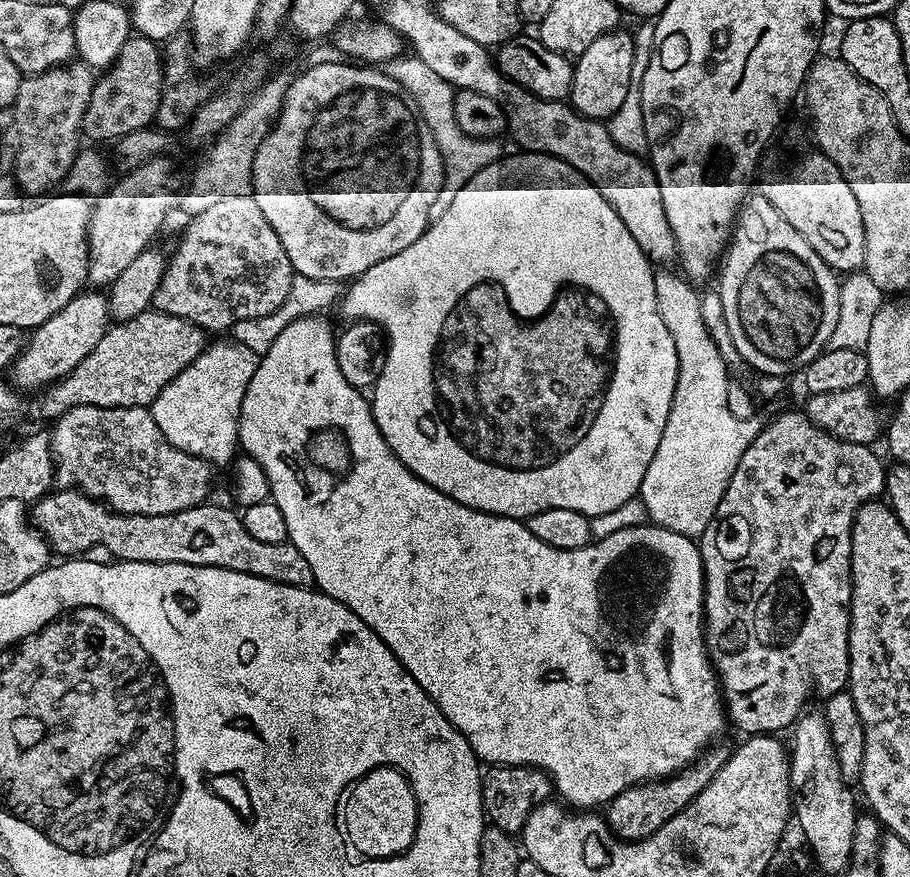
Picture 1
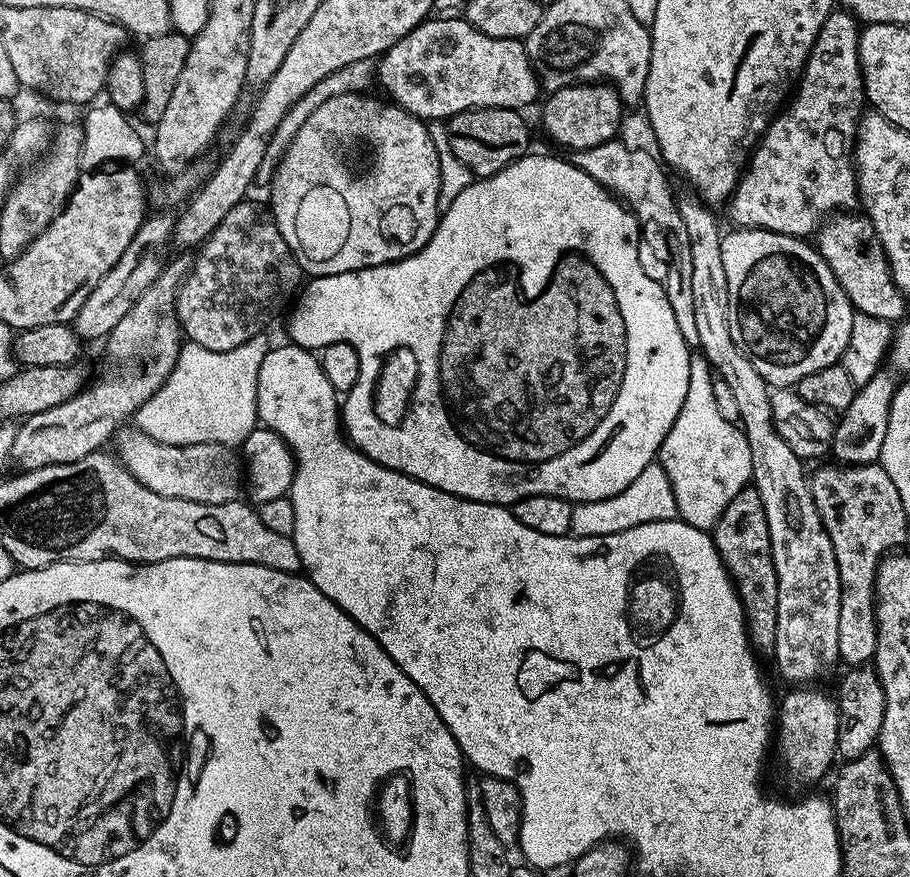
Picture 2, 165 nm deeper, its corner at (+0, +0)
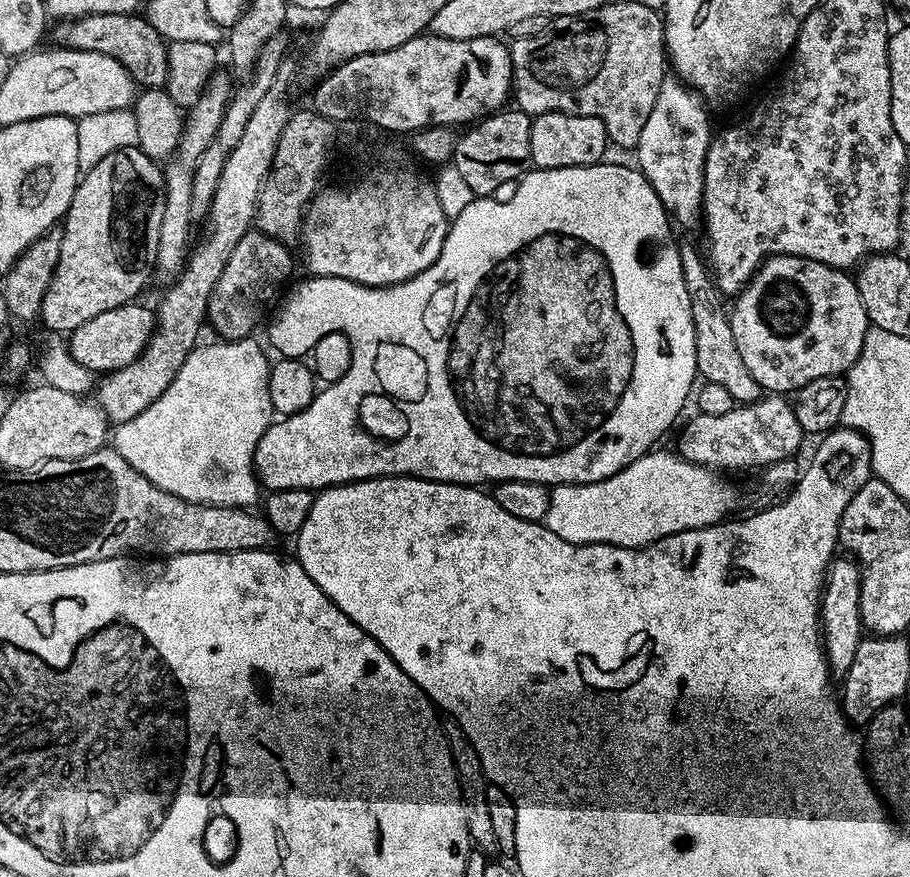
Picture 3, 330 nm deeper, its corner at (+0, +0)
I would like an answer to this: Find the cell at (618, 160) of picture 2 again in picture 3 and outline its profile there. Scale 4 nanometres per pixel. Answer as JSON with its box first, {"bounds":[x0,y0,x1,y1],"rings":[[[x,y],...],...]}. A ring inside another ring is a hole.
{"bounds":[679,241,762,405],"rings":[[[679,241],[680,261],[682,262],[682,270],[684,271],[684,281],[686,282],[686,294],[690,294],[690,306],[692,307],[692,317],[694,318],[694,334],[696,335],[696,371],[707,383],[714,386],[723,386],[730,398],[736,400],[737,405],[753,404],[755,400],[760,399],[762,389],[758,381],[754,378],[754,374],[750,374],[750,370],[746,370],[746,362],[742,362],[742,354],[738,354],[738,342],[734,342],[734,334],[732,333],[732,322],[730,319],[729,309],[724,309],[726,303],[725,297],[716,286],[715,280],[712,279],[712,273],[706,265],[703,255],[696,253],[696,248],[690,241]]]}

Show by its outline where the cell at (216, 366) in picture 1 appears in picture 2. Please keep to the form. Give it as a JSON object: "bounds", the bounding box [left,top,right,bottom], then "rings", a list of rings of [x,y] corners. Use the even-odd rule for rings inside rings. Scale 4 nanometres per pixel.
{"bounds":[134,334,270,445],"rings":[[[261,334],[250,338],[250,342],[242,342],[242,346],[229,352],[206,350],[206,346],[191,342],[181,343],[178,362],[170,378],[166,378],[164,385],[138,409],[134,417],[135,427],[163,444],[243,445],[246,437],[258,427],[258,370],[262,370],[262,358],[266,358],[270,347],[270,341],[266,337],[267,335]]]}

